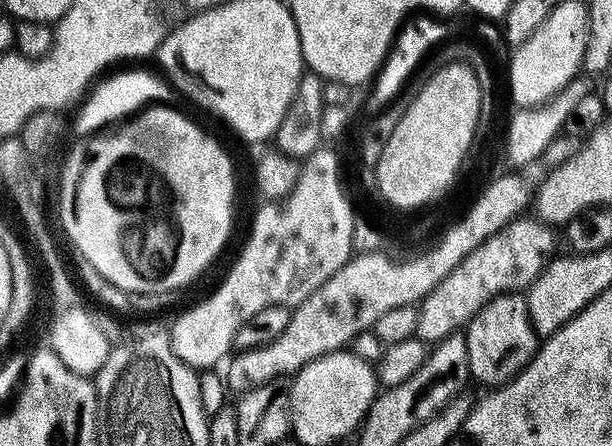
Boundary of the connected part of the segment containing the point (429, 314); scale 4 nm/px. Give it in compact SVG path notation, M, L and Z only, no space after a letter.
M538 218L527 219L512 220L504 228L497 230L497 234L485 238L485 242L481 242L481 246L477 246L477 250L473 250L468 256L461 258L461 262L457 262L457 266L453 270L449 270L449 274L445 274L445 278L441 278L439 285L418 305L419 313L417 314L415 335L419 339L428 342L441 341L446 336L466 329L469 321L477 314L477 310L481 310L481 306L485 306L493 298L506 292L522 293L531 287L531 283L542 274L544 264L552 259L553 253L556 251L554 248L555 240L557 244L557 236L556 233L555 236L551 233L554 232L552 225L545 224Z

